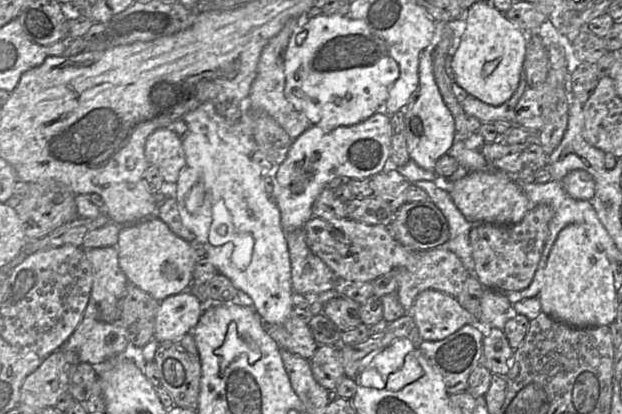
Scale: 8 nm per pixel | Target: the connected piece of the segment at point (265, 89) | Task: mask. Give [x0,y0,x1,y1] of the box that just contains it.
[248,19,313,140]

